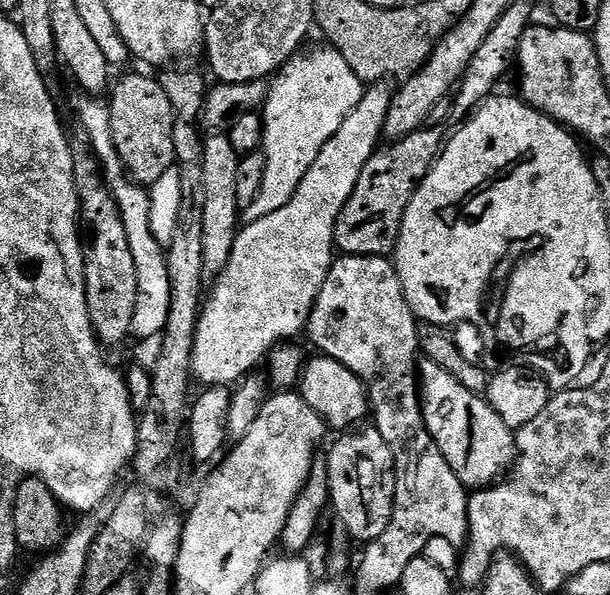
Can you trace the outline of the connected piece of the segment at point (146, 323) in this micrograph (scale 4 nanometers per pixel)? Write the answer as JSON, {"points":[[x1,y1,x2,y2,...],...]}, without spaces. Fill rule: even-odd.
{"points":[[81,98,77,104,77,120,85,131,84,139,92,148,101,164,101,175,105,177,105,186,115,198,121,211,123,226,127,230,127,242,131,246,131,254,135,257,135,278,139,278,139,294,135,302,135,318,133,319,132,335,138,341,165,331,169,303,171,302,171,282,165,265,163,245,155,238,151,230,149,215,151,202,149,193,140,184,129,179,123,158,119,158,119,150,115,150,115,138,111,134,111,114,109,105,101,98]]}

